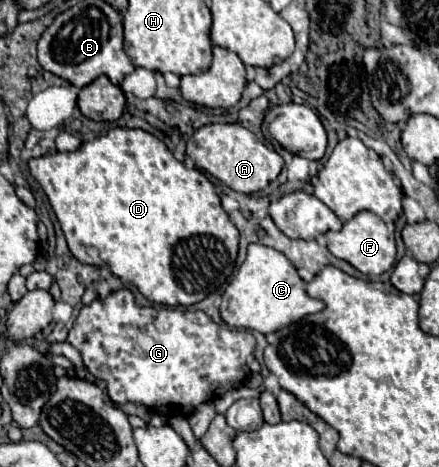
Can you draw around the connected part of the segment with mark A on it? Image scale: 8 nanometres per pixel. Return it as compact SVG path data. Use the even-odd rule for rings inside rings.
M207 124L195 130L187 140L187 156L195 162L195 168L209 172L231 190L243 194L267 188L283 168L283 158L273 148L265 146L251 130L245 130L239 124Z

